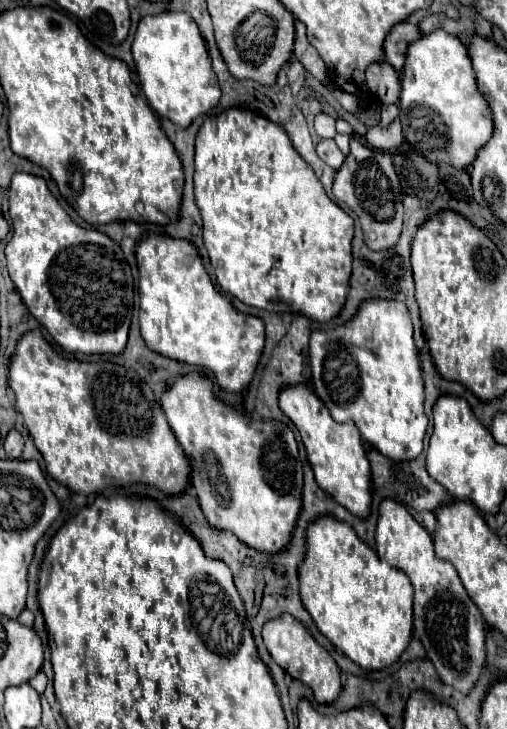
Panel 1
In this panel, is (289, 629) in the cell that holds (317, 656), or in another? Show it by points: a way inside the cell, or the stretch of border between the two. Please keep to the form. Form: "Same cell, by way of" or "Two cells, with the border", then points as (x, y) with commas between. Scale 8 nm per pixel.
Same cell, by way of (314, 651), (294, 631)

